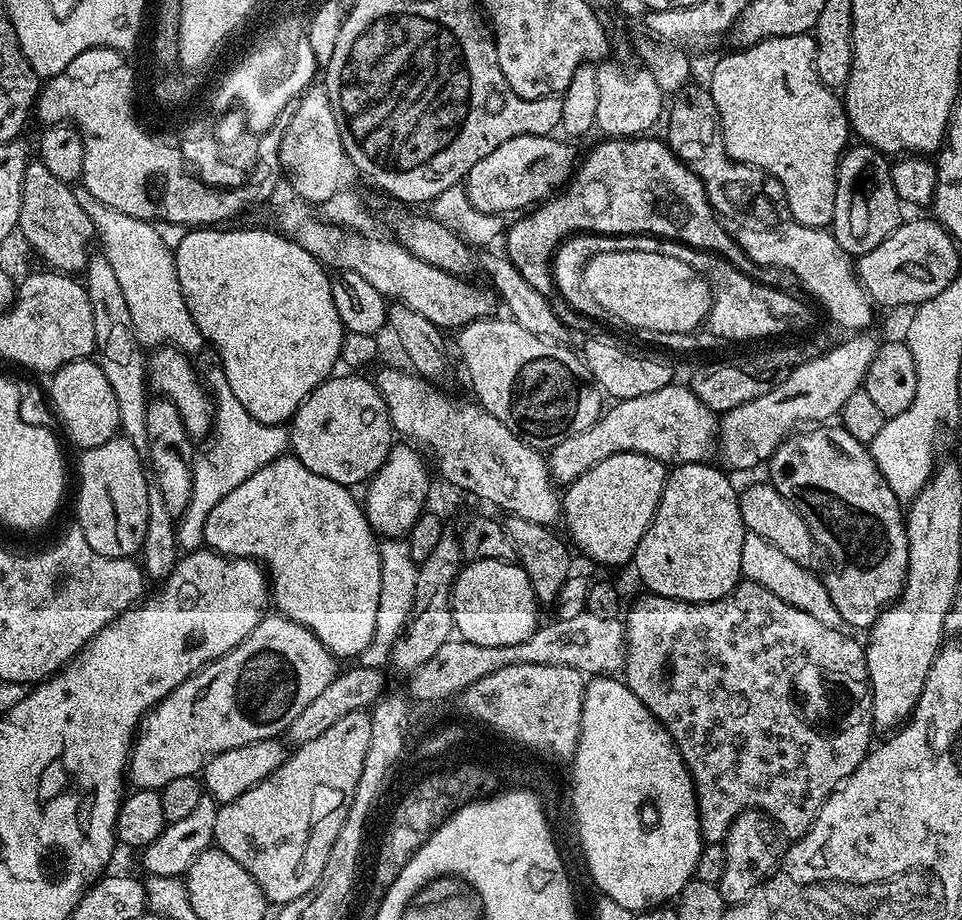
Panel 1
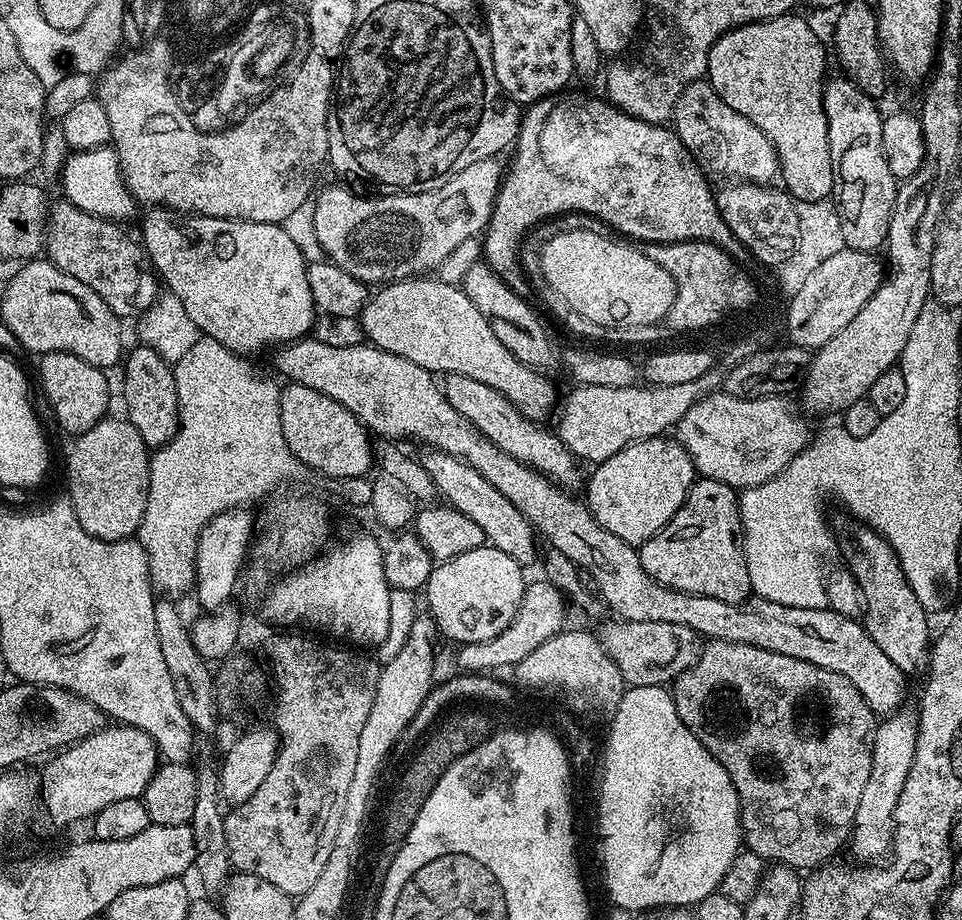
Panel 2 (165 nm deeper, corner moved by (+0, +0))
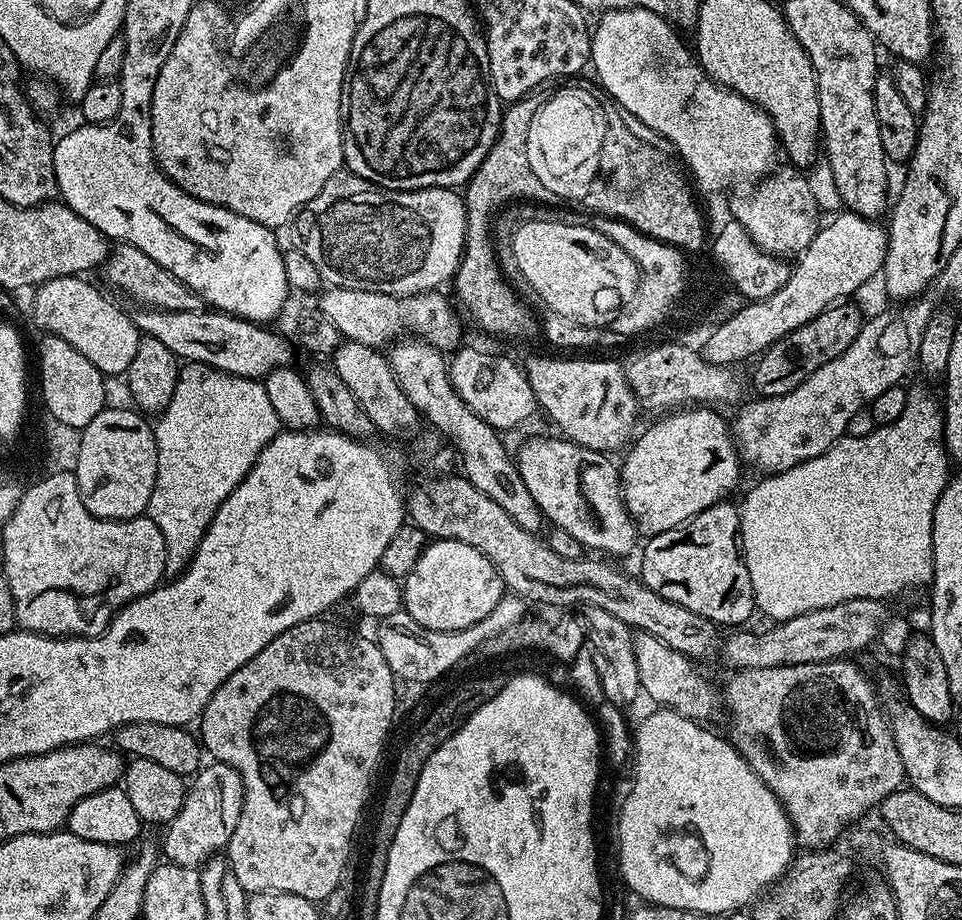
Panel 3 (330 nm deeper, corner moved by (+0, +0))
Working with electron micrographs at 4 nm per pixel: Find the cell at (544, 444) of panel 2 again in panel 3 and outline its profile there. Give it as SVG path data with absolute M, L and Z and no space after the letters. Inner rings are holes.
M556 436L525 439L515 457L522 482L526 482L526 490L530 490L530 498L540 508L541 517L573 535L585 549L597 548L597 553L609 557L626 555L638 541L638 533L624 505L619 467L612 465L611 455Z

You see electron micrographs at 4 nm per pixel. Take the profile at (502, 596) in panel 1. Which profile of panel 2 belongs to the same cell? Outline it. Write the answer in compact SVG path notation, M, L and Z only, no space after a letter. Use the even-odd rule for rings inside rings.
M485 546L458 554L449 560L439 561L433 567L426 585L428 608L441 637L449 636L457 645L486 642L506 626L518 614L518 606L524 597L525 569L510 554Z

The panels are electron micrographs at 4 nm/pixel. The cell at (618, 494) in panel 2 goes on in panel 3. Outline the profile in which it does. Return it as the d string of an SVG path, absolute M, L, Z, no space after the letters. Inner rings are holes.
M688 406L661 415L664 417L654 421L644 433L641 431L623 453L624 464L619 465L620 489L626 510L636 523L637 533L641 537L657 536L666 530L674 530L674 526L685 524L702 510L731 497L728 495L735 490L736 483L740 480L742 461L736 451L734 432L729 421L727 424L716 412L719 411L708 406Z

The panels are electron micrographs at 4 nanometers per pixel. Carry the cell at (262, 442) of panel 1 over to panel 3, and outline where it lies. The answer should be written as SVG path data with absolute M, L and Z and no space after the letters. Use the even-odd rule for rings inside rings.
M185 363L179 369L174 398L159 413L155 421L156 445L158 446L158 474L154 482L154 494L150 494L147 515L162 530L166 538L165 577L175 578L187 568L194 558L218 506L230 498L230 494L246 478L246 474L256 464L258 454L282 431L278 414L270 398L266 395L260 380L245 376L231 376L220 372L208 364Z

